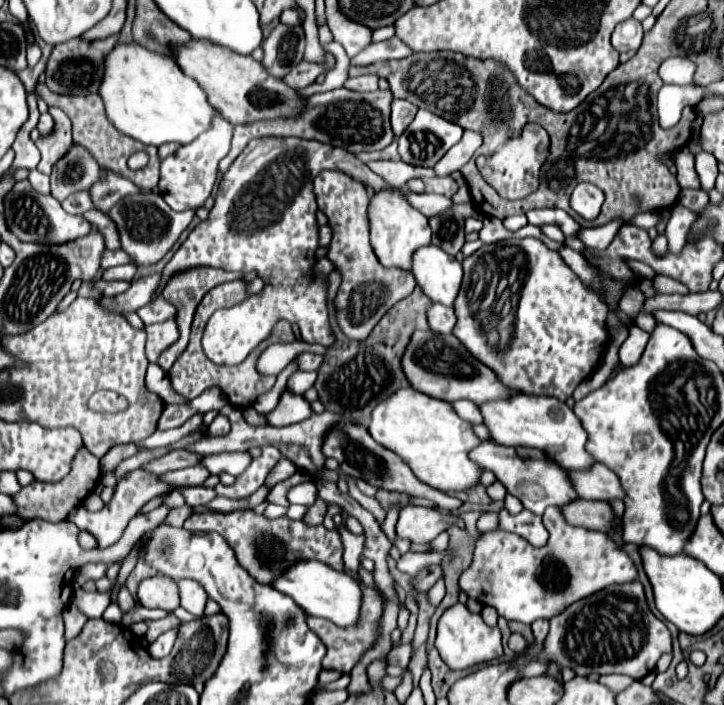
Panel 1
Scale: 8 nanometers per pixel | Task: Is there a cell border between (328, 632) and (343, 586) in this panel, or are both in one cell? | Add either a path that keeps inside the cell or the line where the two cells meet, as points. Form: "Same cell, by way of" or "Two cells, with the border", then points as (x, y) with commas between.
Two cells, with the border (308, 614), (327, 619), (340, 627), (349, 627), (358, 622), (362, 604), (362, 590), (357, 580), (350, 577), (345, 571)

